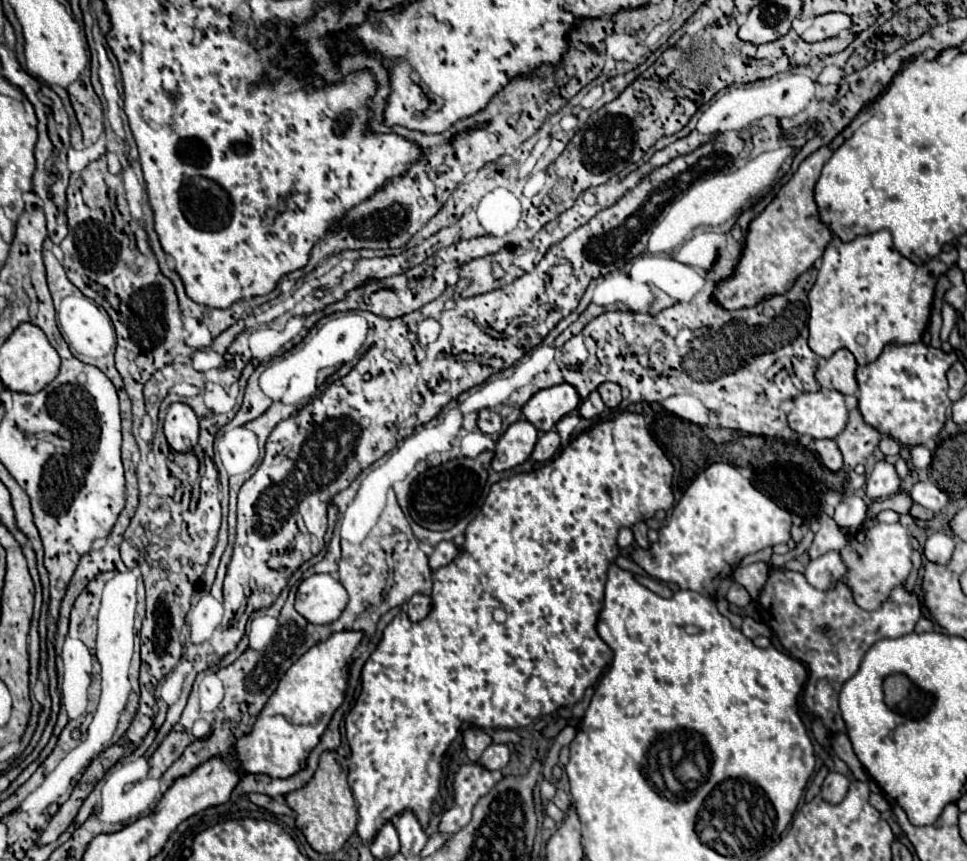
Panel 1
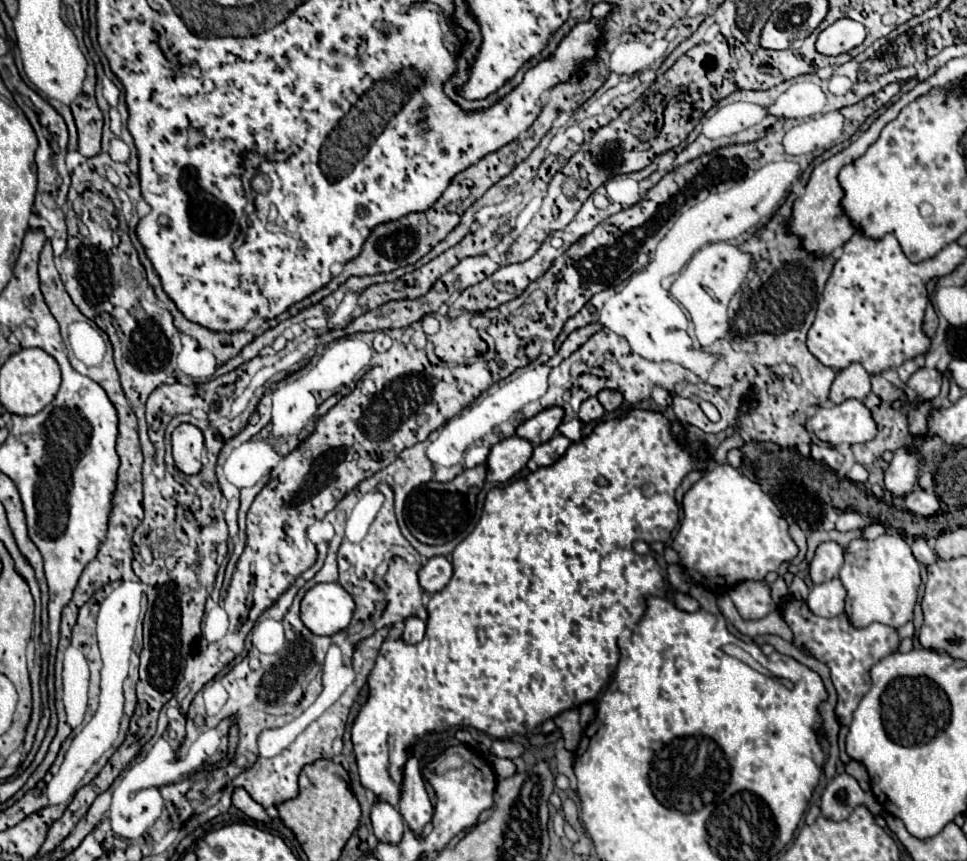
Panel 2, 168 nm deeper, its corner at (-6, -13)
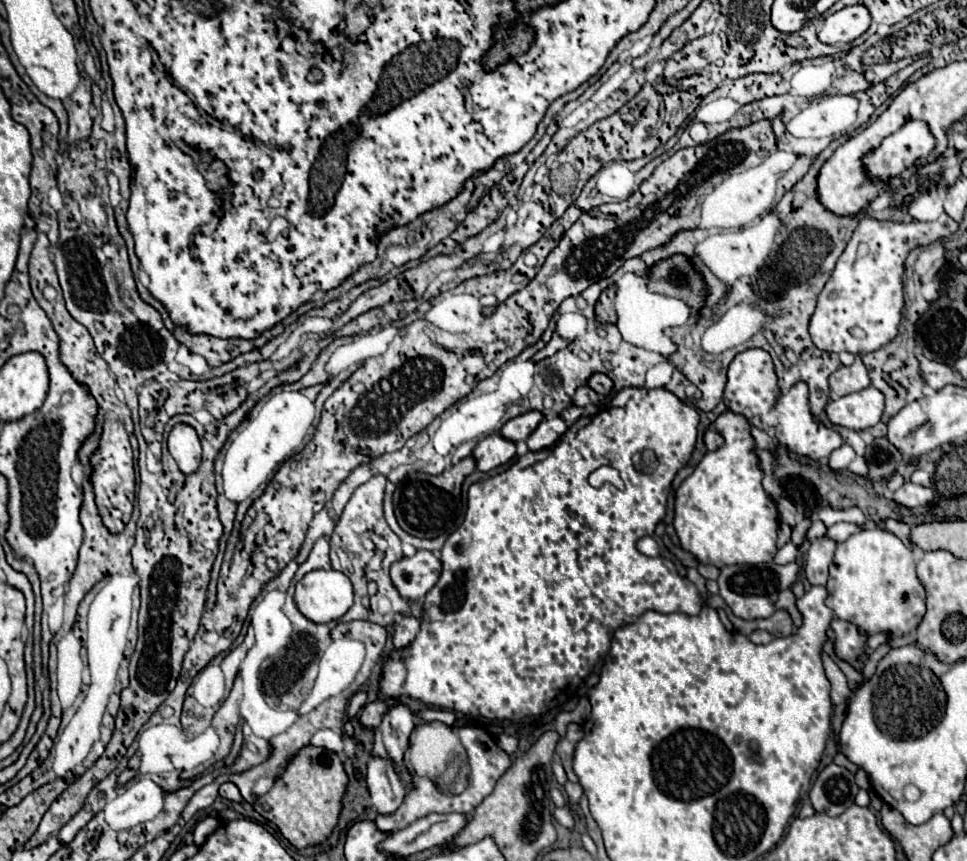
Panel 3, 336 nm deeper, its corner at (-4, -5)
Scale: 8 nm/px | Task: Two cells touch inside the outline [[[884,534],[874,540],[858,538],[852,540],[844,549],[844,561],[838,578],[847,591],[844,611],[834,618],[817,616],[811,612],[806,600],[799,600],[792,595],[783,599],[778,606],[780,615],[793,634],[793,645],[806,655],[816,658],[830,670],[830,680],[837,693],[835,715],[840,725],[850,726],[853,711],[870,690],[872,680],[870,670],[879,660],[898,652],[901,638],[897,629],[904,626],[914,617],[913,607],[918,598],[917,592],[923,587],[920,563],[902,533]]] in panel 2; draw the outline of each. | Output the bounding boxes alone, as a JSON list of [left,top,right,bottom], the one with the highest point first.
[[838,533,923,628],[778,595,901,726]]

